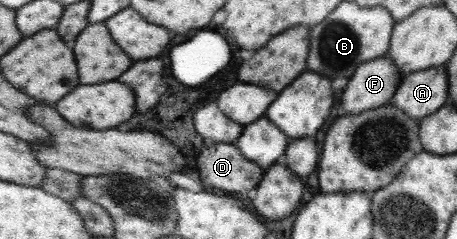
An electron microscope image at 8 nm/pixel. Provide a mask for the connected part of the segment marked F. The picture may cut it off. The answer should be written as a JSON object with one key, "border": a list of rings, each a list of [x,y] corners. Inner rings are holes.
{"border":[[[386,53],[386,58],[377,58],[365,63],[352,74],[347,86],[341,91],[343,114],[361,114],[389,104],[395,96],[399,82],[399,68]]]}

